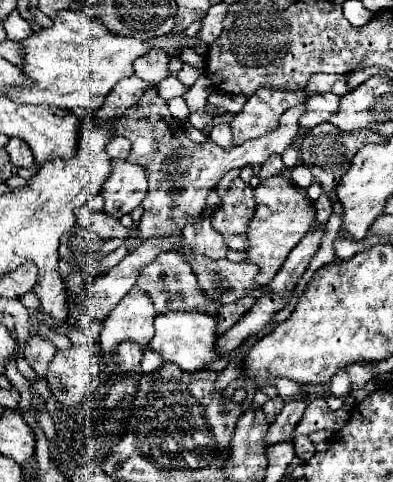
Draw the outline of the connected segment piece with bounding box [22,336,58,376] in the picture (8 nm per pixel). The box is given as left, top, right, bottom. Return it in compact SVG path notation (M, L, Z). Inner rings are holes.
M34 336L34 338L30 338L30 342L26 344L22 354L28 360L28 364L32 366L32 370L38 376L44 376L46 370L48 370L48 364L56 356L56 352L58 352L58 348L52 342L46 342L46 340Z

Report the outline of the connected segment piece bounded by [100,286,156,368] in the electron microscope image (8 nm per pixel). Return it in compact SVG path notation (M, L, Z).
M132 286L128 298L108 314L104 320L104 330L100 334L100 346L104 348L104 364L114 368L114 352L116 346L130 338L142 346L150 342L154 336L154 318L156 310L146 290L140 286Z

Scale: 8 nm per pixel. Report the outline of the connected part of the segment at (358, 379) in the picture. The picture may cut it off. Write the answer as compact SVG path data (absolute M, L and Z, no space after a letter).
M358 362L352 364L352 366L348 366L346 372L348 372L350 380L352 380L352 386L364 386L370 378L376 376L376 372L372 368L368 368L366 364L358 364Z

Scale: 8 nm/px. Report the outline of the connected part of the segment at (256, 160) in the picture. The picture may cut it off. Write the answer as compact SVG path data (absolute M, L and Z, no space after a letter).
M156 88L146 90L138 106L132 106L130 110L126 110L120 116L120 120L114 124L116 136L124 136L132 142L128 162L144 166L146 178L148 178L148 194L146 194L146 200L142 202L144 214L138 226L138 232L140 232L138 238L144 242L152 238L162 238L164 234L180 232L188 220L192 220L196 214L204 210L210 188L228 170L242 168L246 164L264 164L268 156L282 154L292 144L296 132L300 130L298 116L302 116L302 112L304 112L304 104L284 112L280 118L280 126L276 130L256 140L244 142L242 146L220 148L214 142L206 142L200 146L188 140L180 126L170 124L176 120L170 116L168 102L158 96Z

